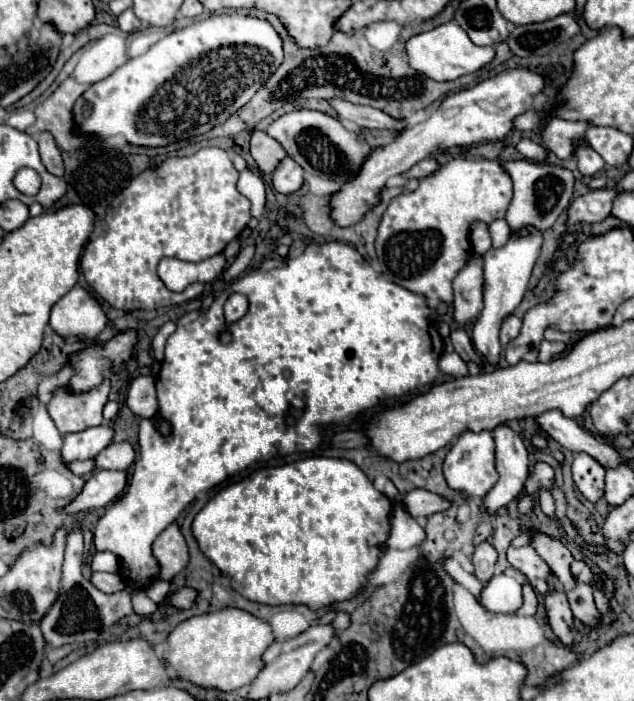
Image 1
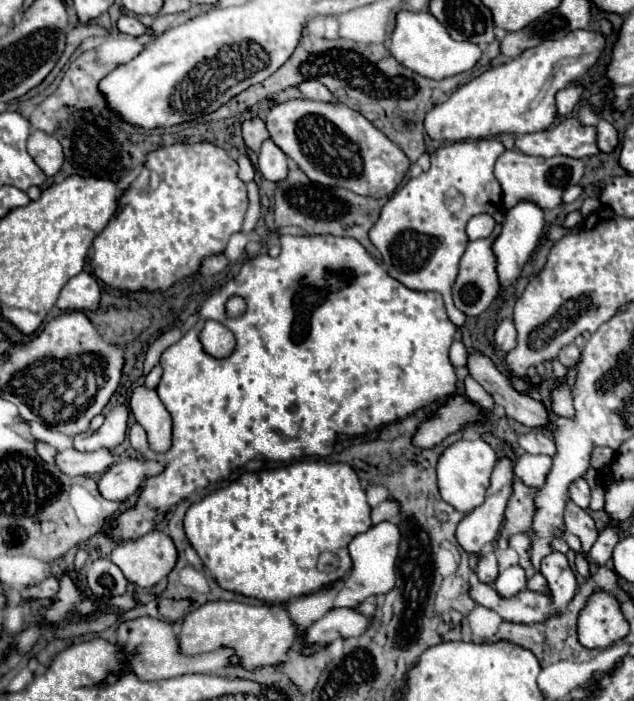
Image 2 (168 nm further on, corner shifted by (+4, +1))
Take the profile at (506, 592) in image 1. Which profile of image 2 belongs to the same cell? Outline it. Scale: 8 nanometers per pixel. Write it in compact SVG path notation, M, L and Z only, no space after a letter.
M511 566L503 572L499 572L497 580L495 580L495 590L501 598L511 598L515 596L517 592L521 592L525 586L527 586L527 578L525 578L525 572L521 566Z

